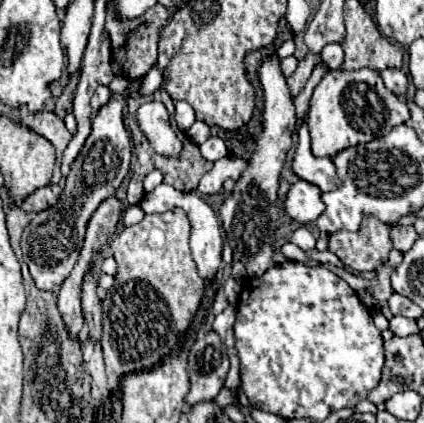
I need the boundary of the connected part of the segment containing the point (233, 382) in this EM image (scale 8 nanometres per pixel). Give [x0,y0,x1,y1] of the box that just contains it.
[225,354,239,392]

